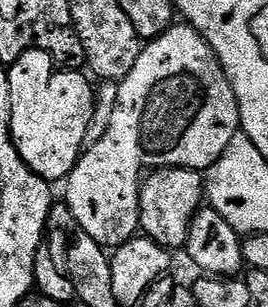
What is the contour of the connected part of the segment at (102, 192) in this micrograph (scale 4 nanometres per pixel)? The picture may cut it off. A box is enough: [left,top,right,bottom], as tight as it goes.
[64,25,239,249]

